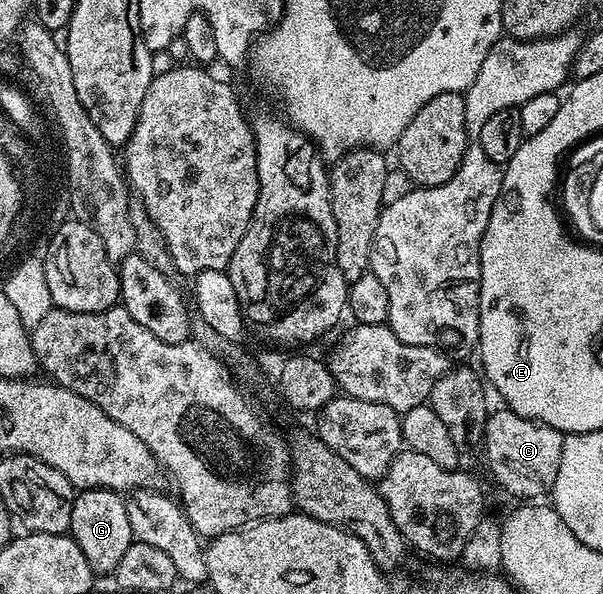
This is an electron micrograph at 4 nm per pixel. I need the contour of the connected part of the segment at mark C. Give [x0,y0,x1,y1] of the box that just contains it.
[482,406,565,502]

